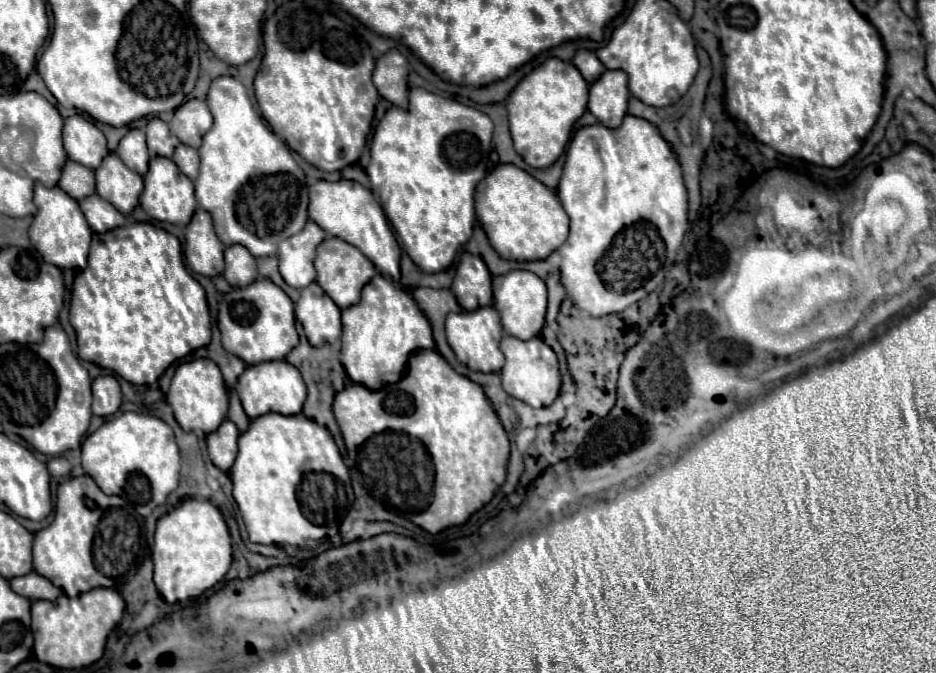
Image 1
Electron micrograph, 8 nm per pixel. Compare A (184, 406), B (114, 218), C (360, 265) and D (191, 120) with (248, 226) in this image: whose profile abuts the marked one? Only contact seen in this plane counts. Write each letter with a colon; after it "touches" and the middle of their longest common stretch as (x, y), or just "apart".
A: apart
B: apart
C: apart
D: touches (210, 126)

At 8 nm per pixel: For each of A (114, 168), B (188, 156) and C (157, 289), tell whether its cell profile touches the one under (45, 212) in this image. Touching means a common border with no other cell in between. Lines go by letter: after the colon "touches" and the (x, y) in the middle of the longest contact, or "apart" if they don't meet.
A: apart
B: apart
C: touches (87, 255)

